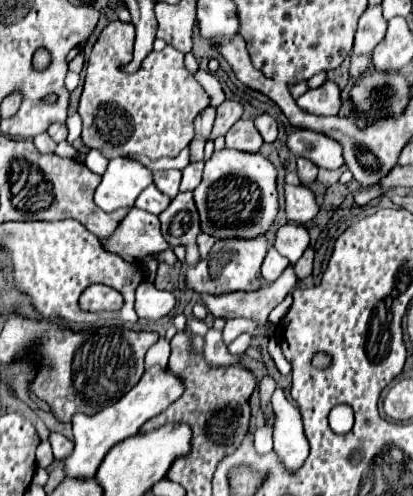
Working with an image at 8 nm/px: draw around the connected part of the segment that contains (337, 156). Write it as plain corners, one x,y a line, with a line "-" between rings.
297,130
297,132
289,134
287,146
295,156
309,158
319,168
337,170
337,168
345,166
343,146
337,140
333,140
321,132

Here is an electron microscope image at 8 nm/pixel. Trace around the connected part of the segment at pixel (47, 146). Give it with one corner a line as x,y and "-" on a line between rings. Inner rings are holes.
47,132
41,133
34,137
33,142
41,153
54,152
57,144
50,138

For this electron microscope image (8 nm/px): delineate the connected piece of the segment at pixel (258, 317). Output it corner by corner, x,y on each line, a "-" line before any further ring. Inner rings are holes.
289,266
273,284
263,286
259,292
231,292
231,296
201,296
207,310
215,318
251,318
255,322
267,322
269,312
289,294
297,284
293,266

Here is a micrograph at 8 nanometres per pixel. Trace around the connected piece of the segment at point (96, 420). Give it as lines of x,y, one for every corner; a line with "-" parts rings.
153,366
149,370
145,370
145,374
141,376
141,380
115,404
103,408
101,412
97,412
95,416
85,416
85,414
75,414
73,416
73,436
75,436
75,450
73,454
67,458
67,466
65,466
65,476
67,478
93,478
101,460
105,458
105,454
117,444
123,442
129,436
135,436
139,432
139,428
155,418
157,414
161,414
169,404
173,404
181,394
183,394
183,380
179,376
175,376
169,368
159,368

